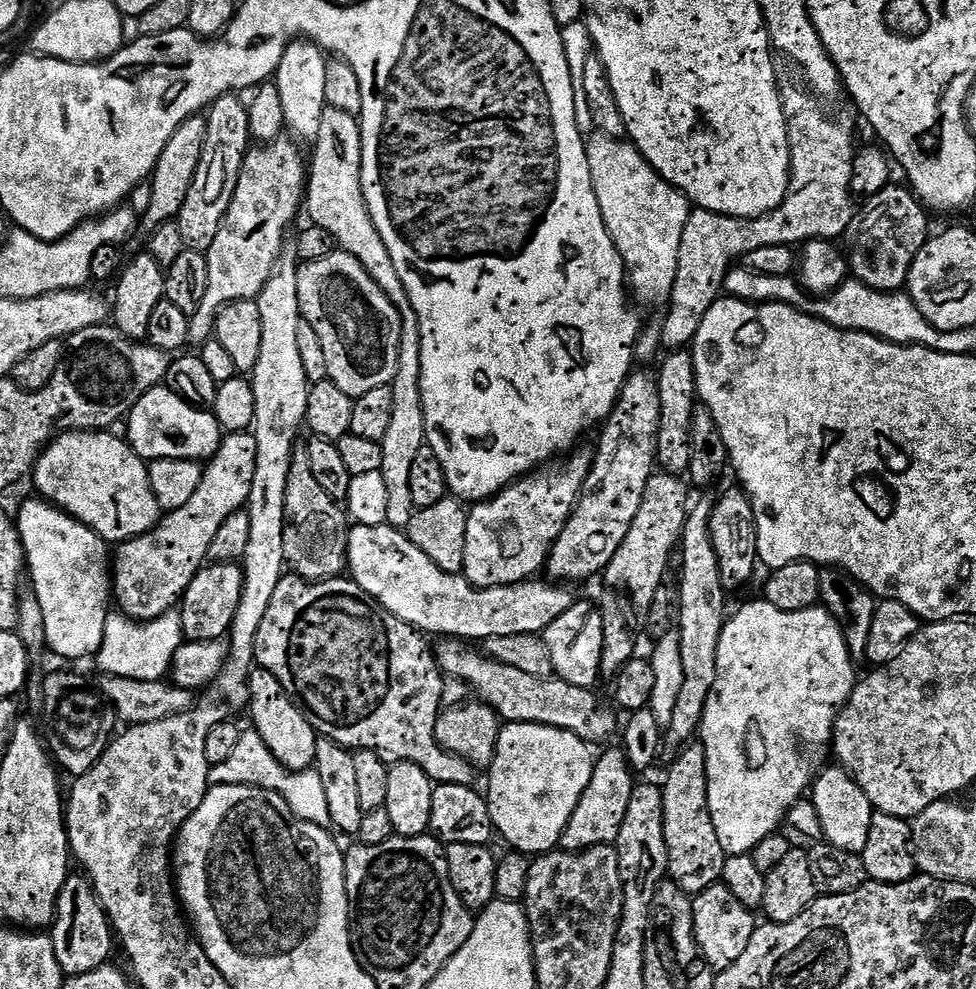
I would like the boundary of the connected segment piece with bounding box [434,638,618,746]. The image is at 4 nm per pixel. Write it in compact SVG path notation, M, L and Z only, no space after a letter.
M444 638L439 641L435 645L434 651L436 653L436 662L440 666L441 672L444 673L445 677L453 676L454 678L462 678L464 681L468 683L469 689L473 693L476 692L481 701L485 704L489 704L489 706L492 707L492 709L496 712L497 716L500 717L501 721L510 723L510 724L541 724L542 726L554 726L558 730L566 730L570 734L574 734L578 738L582 738L589 744L589 746L597 746L596 744L603 745L605 742L603 740L608 740L611 738L612 735L617 735L618 732L618 724L616 728L616 716L614 713L611 712L610 709L607 708L606 705L604 705L604 700L600 696L595 696L597 693L593 691L593 689L590 688L583 688L582 686L574 686L570 682L566 682L565 680L559 679L559 678L549 678L546 676L535 676L534 674L522 674L522 670L514 670L514 666L506 666L502 662L498 662L497 660L493 660L491 656L487 654L481 654L479 651L478 653L475 652L475 647L469 646L465 641L458 640L455 638Z

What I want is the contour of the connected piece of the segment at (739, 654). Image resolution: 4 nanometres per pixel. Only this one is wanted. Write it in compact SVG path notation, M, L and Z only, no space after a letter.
M757 598L749 604L744 604L736 613L729 615L724 622L724 629L718 642L718 666L716 667L716 681L714 690L706 702L704 717L700 723L698 733L699 743L704 746L706 754L706 774L708 775L708 809L710 818L714 822L714 830L718 830L718 842L722 842L728 856L743 856L751 853L753 848L762 842L762 838L773 835L779 824L785 823L788 812L811 789L814 777L817 775L816 764L823 765L824 748L829 747L832 738L832 727L836 724L836 717L841 708L847 704L852 691L858 683L856 676L857 665L854 663L850 650L847 649L846 638L838 622L823 606L798 610L797 612L783 612L778 610L769 600Z

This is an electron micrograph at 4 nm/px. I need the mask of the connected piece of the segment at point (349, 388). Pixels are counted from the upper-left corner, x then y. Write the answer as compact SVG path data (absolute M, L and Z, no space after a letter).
M337 250L321 260L301 263L296 277L298 278L300 315L318 332L322 350L326 353L328 379L338 386L338 390L353 400L366 394L367 391L389 387L398 370L400 315L390 302L390 298L386 298L378 282L370 278L362 262L358 262L358 258L354 258L348 252Z

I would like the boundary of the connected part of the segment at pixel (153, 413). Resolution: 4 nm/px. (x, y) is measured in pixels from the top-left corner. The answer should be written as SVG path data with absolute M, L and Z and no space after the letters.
M167 386L150 389L128 413L127 424L128 443L148 462L166 458L207 462L216 455L222 439L220 423L211 411L187 404L177 392Z

